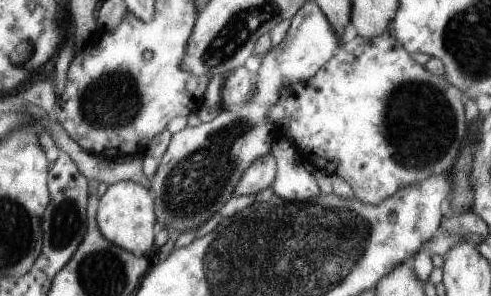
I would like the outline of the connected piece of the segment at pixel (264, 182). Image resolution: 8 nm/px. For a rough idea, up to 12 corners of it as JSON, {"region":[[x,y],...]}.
{"region":[[270,152],[241,173],[234,195],[256,195],[275,179]]}

